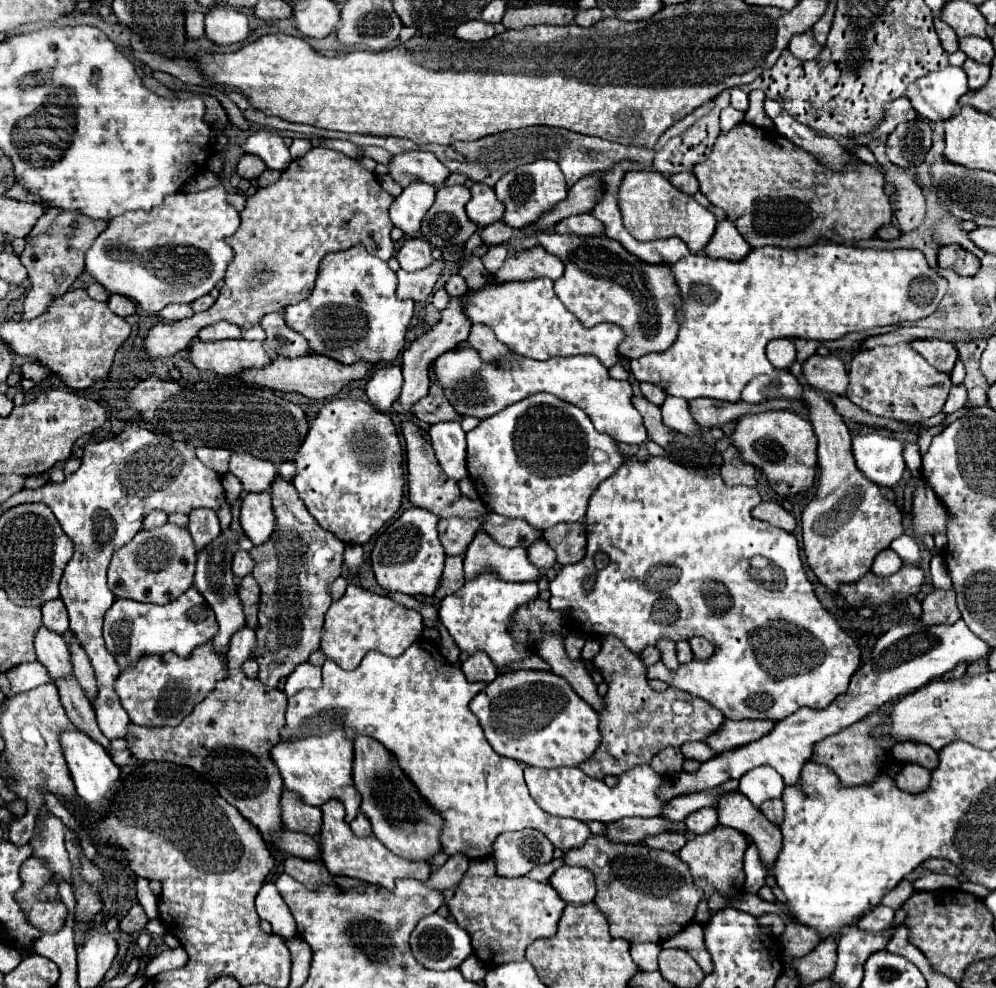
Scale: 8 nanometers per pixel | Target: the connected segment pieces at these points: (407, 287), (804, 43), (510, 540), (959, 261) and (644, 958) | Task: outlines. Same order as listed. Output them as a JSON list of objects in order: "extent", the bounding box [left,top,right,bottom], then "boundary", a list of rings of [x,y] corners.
[{"extent":[397,260,445,302],"boundary":[[[433,260],[423,270],[417,272],[405,272],[397,270],[397,298],[411,298],[415,302],[425,302],[431,294],[433,288],[445,268],[445,260]]]},{"extent":[789,32,823,60],"boundary":[[[805,32],[805,34],[797,34],[797,36],[791,38],[789,50],[799,60],[813,60],[815,56],[819,56],[823,46],[813,38],[813,34]]]},{"extent":[483,512,541,548],"boundary":[[[493,512],[483,522],[483,530],[489,532],[489,536],[493,536],[503,546],[521,548],[529,548],[541,536],[541,532],[535,526],[529,526],[529,522],[521,518],[507,518]]]},{"extent":[939,244,979,276],"boundary":[[[949,244],[939,250],[939,268],[951,268],[961,276],[973,276],[979,270],[979,258],[957,244]]]},{"extent":[631,944,661,972],"boundary":[[[631,944],[631,958],[643,972],[657,970],[659,952],[661,952],[659,944]]]}]

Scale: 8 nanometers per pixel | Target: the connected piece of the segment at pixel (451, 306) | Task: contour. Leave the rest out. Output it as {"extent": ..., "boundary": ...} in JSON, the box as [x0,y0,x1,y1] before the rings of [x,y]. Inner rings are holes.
{"extent":[399,298,471,410],"boundary":[[[451,298],[451,302],[447,304],[447,308],[441,312],[441,320],[429,330],[425,332],[423,336],[419,336],[405,352],[403,352],[403,392],[399,396],[401,404],[411,410],[411,406],[429,394],[429,386],[431,386],[431,380],[429,380],[429,366],[445,352],[449,350],[455,350],[455,346],[459,346],[461,342],[467,340],[471,332],[471,324],[469,324],[469,318],[465,316],[463,312],[463,300],[461,298]]]}

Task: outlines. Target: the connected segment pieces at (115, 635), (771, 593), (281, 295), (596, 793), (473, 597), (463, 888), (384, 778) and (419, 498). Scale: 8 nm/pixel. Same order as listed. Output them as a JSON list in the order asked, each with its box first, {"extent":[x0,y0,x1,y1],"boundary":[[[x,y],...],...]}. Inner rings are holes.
[{"extent":[103,588,219,670],"boundary":[[[189,588],[177,600],[165,606],[139,604],[133,600],[115,600],[111,610],[105,614],[103,638],[107,650],[117,658],[119,668],[127,670],[143,654],[175,652],[177,656],[185,658],[193,652],[193,648],[211,640],[213,634],[217,634],[217,630],[219,626],[211,606],[205,602],[197,588]]]},{"extent":[550,456,861,720],"boundary":[[[649,456],[647,460],[625,460],[623,466],[617,470],[617,474],[611,474],[609,480],[603,480],[599,484],[599,488],[593,492],[591,500],[589,500],[589,510],[585,516],[585,524],[587,524],[587,554],[581,562],[577,564],[569,564],[569,566],[561,566],[561,570],[557,572],[557,576],[550,581],[550,608],[553,610],[561,610],[565,614],[569,614],[573,620],[577,620],[587,632],[597,634],[597,636],[607,636],[613,634],[619,640],[623,640],[623,644],[634,654],[640,657],[644,647],[649,644],[655,644],[661,638],[671,638],[673,642],[679,640],[689,640],[691,636],[703,636],[707,638],[713,646],[715,652],[711,658],[707,660],[691,660],[683,666],[679,666],[677,670],[667,670],[667,682],[669,686],[689,692],[693,696],[701,696],[711,700],[709,704],[715,706],[717,710],[721,710],[725,714],[725,718],[731,720],[743,720],[743,718],[765,718],[765,720],[783,720],[789,714],[797,712],[803,706],[809,708],[827,708],[839,694],[843,694],[849,686],[849,680],[853,676],[853,672],[859,668],[861,662],[861,650],[859,646],[853,642],[853,638],[837,624],[835,616],[829,614],[821,602],[817,600],[811,582],[805,576],[803,564],[801,564],[801,556],[799,556],[799,544],[795,540],[793,534],[775,528],[767,522],[755,520],[751,515],[754,507],[762,502],[762,498],[755,488],[745,488],[745,486],[725,486],[725,482],[721,480],[719,472],[713,470],[707,476],[695,474],[683,466],[673,464],[671,460],[663,458],[663,456]],[[597,552],[605,552],[609,556],[609,564],[599,570],[595,576],[595,588],[593,592],[585,592],[583,590],[583,582],[587,576],[591,576],[595,572],[595,554]]]},{"extent":[145,148,393,358],"boundary":[[[311,148],[305,156],[295,158],[281,172],[281,178],[273,186],[259,188],[251,198],[247,198],[245,210],[241,212],[241,226],[233,236],[227,238],[227,244],[233,248],[233,260],[227,266],[225,284],[219,290],[219,298],[215,300],[215,304],[207,312],[193,314],[191,318],[171,324],[155,324],[145,336],[145,358],[169,358],[179,350],[185,350],[199,334],[199,330],[209,324],[217,324],[221,320],[237,326],[241,326],[243,322],[259,324],[265,314],[283,312],[283,308],[305,300],[315,286],[319,262],[329,252],[339,252],[361,242],[369,254],[387,262],[393,256],[393,240],[389,236],[393,228],[393,222],[389,218],[391,204],[393,196],[389,196],[381,188],[377,176],[365,170],[357,160],[351,160],[337,150]]]},{"extent":[525,766,663,824],"boundary":[[[635,766],[633,770],[619,776],[619,784],[609,788],[605,782],[585,776],[579,768],[551,768],[551,770],[539,770],[539,768],[525,768],[525,782],[529,786],[529,792],[533,800],[549,814],[553,816],[567,816],[575,820],[597,820],[603,824],[627,818],[627,816],[639,816],[639,818],[651,818],[659,816],[663,802],[657,800],[657,790],[663,784],[663,776],[653,772],[651,766]]]},{"extent":[439,574,537,670],"boundary":[[[479,574],[473,580],[467,580],[465,586],[455,594],[443,598],[439,616],[463,652],[475,654],[483,650],[501,670],[505,664],[529,656],[529,650],[525,646],[521,646],[519,642],[515,644],[509,628],[515,610],[535,596],[537,582],[497,582],[497,574]]]},{"extent":[447,858,565,966],"boundary":[[[491,858],[473,860],[455,896],[447,902],[451,916],[471,934],[475,956],[487,966],[523,960],[527,946],[537,938],[549,938],[557,930],[565,902],[549,882],[535,882],[527,876],[505,878],[495,874]]]},{"extent":[353,736,443,860],"boundary":[[[367,736],[355,738],[355,766],[353,766],[355,788],[361,794],[361,812],[369,818],[373,834],[395,854],[409,860],[425,860],[441,850],[439,834],[443,818],[431,810],[425,798],[417,792],[413,782],[399,768],[393,754],[387,748]]]},{"extent":[397,414,489,518],"boundary":[[[397,414],[397,418],[401,420],[403,426],[403,436],[405,436],[405,450],[407,450],[407,468],[409,468],[409,500],[413,506],[425,508],[429,512],[433,512],[439,518],[451,518],[451,516],[461,516],[461,518],[481,518],[487,516],[489,510],[485,508],[483,502],[479,500],[471,500],[467,496],[463,496],[459,492],[457,482],[453,482],[451,478],[445,478],[445,474],[441,474],[441,466],[437,466],[437,458],[433,454],[431,442],[427,442],[413,420]]]}]

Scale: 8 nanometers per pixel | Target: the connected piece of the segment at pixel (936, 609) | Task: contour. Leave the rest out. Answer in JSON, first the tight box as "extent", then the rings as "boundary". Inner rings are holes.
{"extent":[921,590,961,626],"boundary":[[[933,590],[931,594],[925,596],[923,600],[923,614],[921,622],[925,626],[933,624],[953,624],[961,618],[957,600],[955,600],[955,590]]]}

